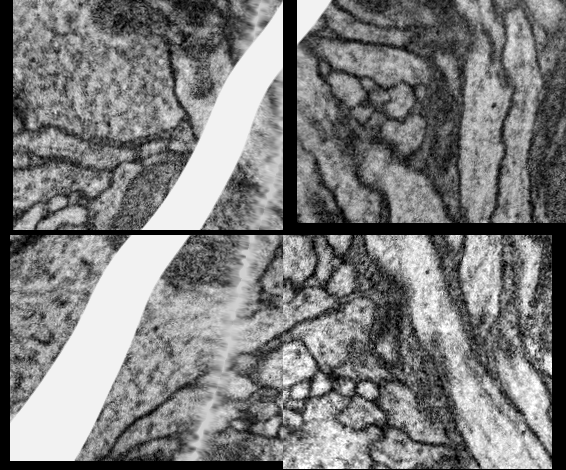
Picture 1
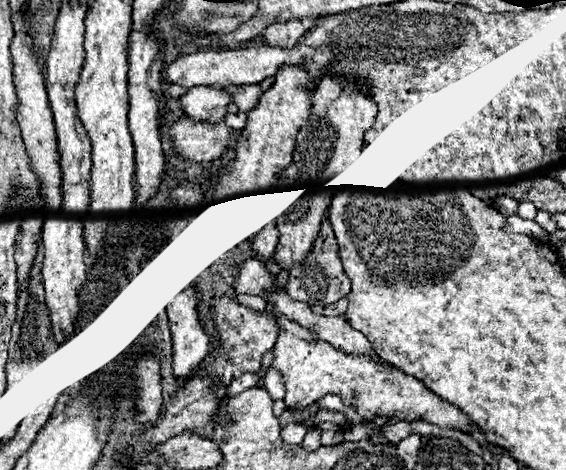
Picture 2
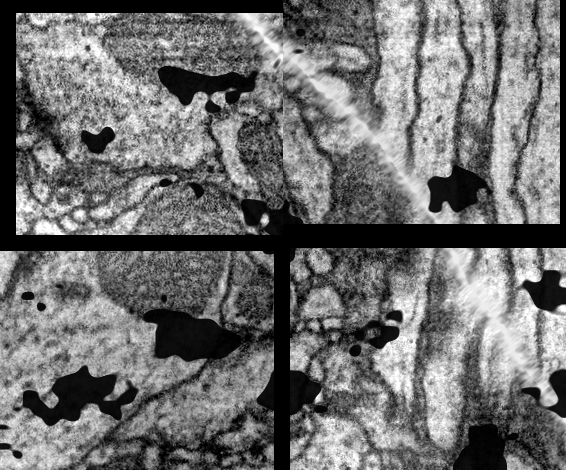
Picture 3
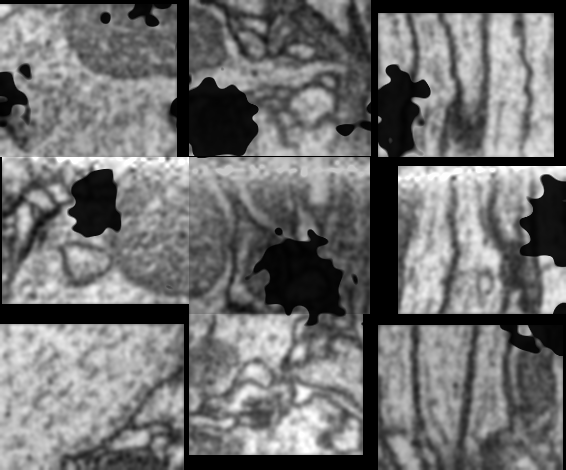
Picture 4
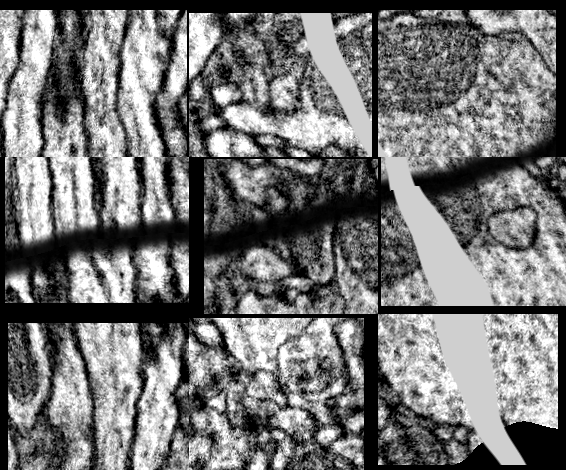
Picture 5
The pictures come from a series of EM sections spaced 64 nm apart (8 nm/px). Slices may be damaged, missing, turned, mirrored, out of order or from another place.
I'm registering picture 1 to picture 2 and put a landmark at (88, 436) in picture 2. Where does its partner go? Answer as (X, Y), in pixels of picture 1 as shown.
(485, 439)

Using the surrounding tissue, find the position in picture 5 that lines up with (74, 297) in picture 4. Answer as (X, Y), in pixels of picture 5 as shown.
(523, 258)

